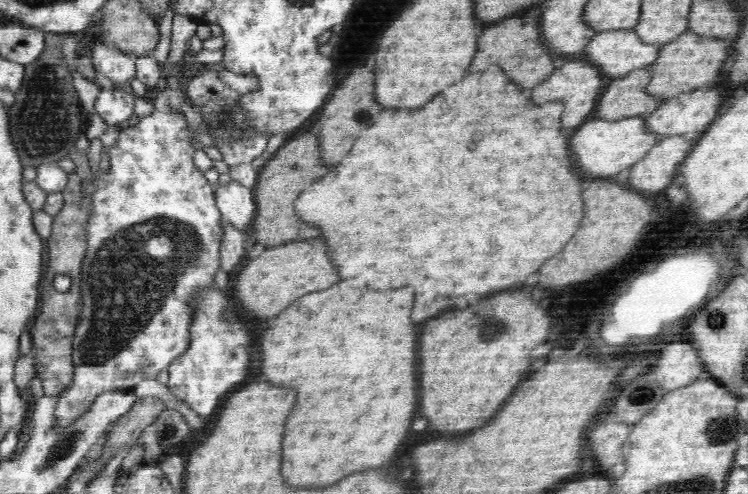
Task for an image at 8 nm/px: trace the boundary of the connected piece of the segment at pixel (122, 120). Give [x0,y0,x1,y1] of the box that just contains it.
[95,88,135,126]

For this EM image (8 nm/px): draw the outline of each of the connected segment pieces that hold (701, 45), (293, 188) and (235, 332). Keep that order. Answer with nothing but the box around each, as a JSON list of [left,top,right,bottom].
[[646,30,732,100],[252,126,328,249],[167,287,252,419]]

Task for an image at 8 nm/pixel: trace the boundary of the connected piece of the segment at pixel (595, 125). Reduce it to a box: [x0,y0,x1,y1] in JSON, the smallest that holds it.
[572,114,661,176]

